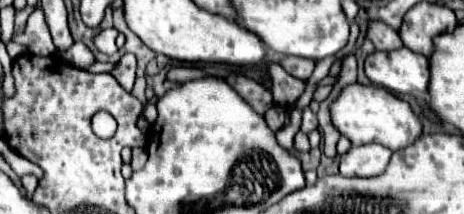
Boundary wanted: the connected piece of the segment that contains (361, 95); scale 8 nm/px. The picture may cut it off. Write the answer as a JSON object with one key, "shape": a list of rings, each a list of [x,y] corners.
{"shape":[[[352,83],[344,87],[340,97],[330,105],[330,115],[336,129],[342,135],[346,135],[352,141],[352,145],[380,143],[392,151],[398,151],[406,145],[412,145],[422,135],[422,121],[412,111],[412,107],[406,101],[394,97],[384,87],[376,85]]]}

